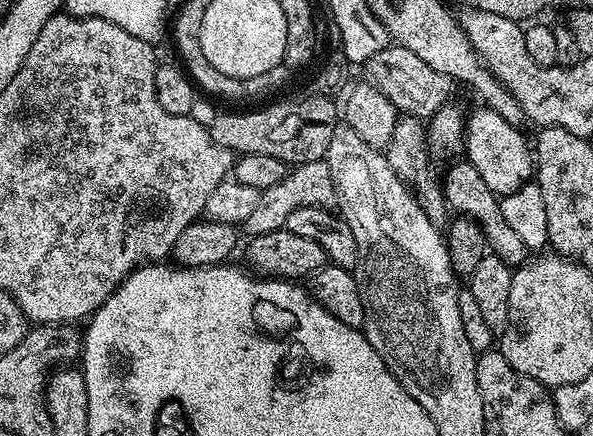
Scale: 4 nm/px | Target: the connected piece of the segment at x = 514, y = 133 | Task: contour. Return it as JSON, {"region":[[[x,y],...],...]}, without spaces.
{"region":[[[486,107],[480,108],[480,113],[470,114],[465,134],[465,157],[473,167],[477,167],[481,179],[493,191],[495,196],[502,198],[532,180],[536,172],[532,146],[523,138],[523,129],[511,123],[505,123],[497,111]]]}

